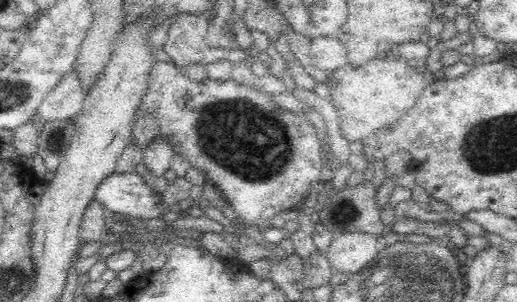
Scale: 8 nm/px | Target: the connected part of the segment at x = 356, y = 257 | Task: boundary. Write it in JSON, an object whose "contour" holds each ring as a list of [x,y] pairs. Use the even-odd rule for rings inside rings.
{"contour":[[[347,232],[333,239],[326,252],[332,270],[352,276],[365,268],[378,253],[377,237],[365,232]]]}

